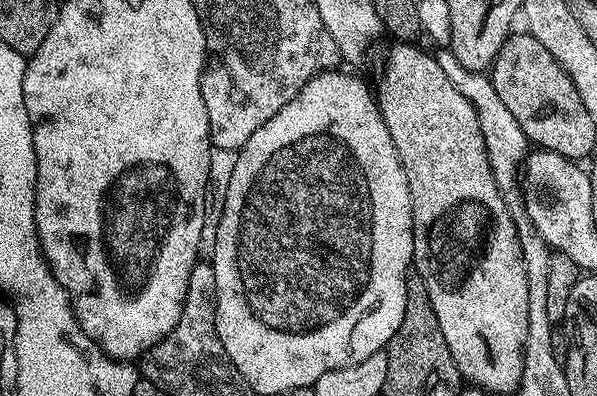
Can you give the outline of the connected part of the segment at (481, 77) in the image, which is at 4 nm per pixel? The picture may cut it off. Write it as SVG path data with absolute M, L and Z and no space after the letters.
M448 49L438 50L434 54L434 59L439 63L439 67L449 83L462 93L463 97L471 101L473 108L476 109L476 117L479 121L480 132L483 135L485 153L488 155L488 164L491 165L492 176L495 177L496 185L500 189L502 195L509 197L512 196L513 191L516 192L517 182L519 179L519 164L524 160L529 151L529 142L523 129L520 128L519 123L508 112L507 107L500 100L499 95L495 92L495 87L492 83L492 78L484 72L469 70L465 65L460 65L459 59L455 57L452 51Z

